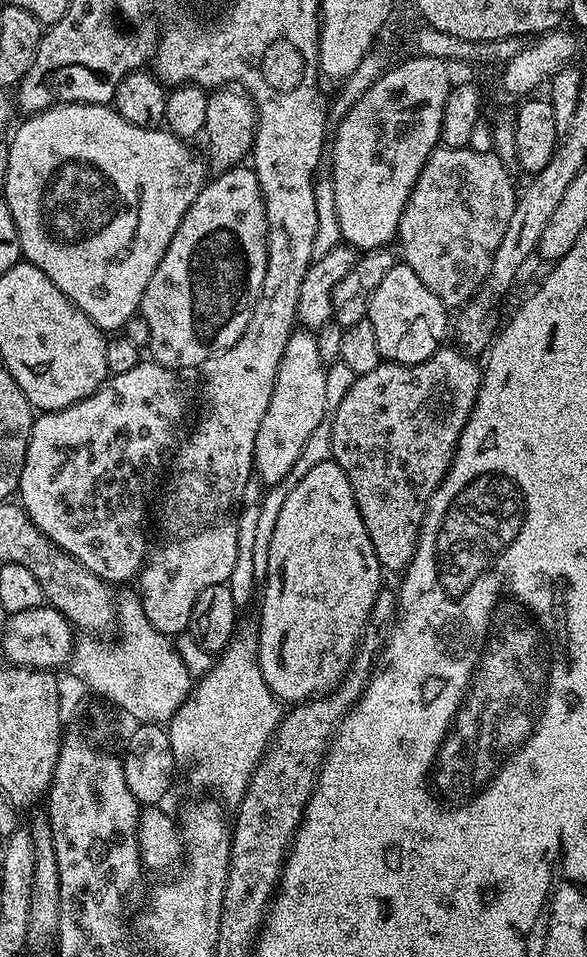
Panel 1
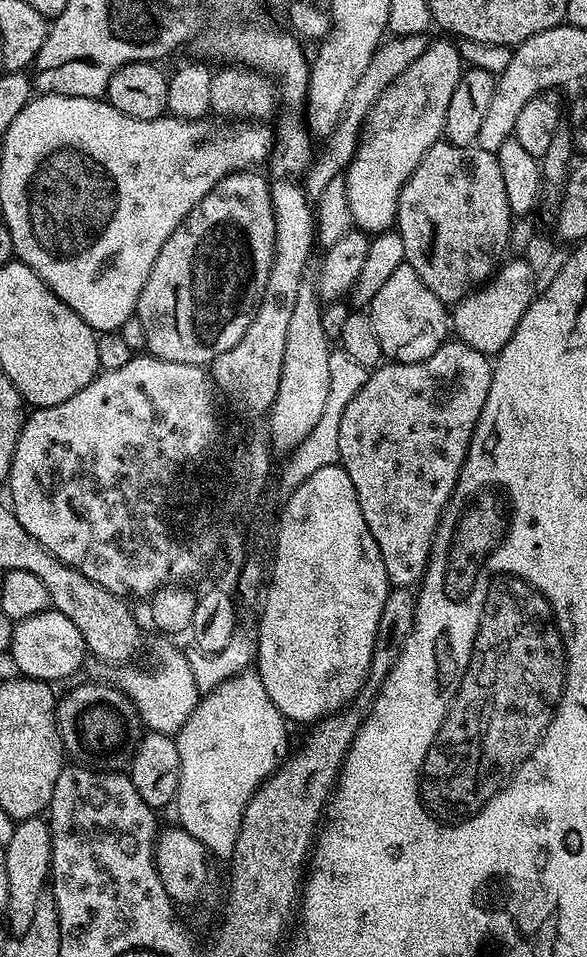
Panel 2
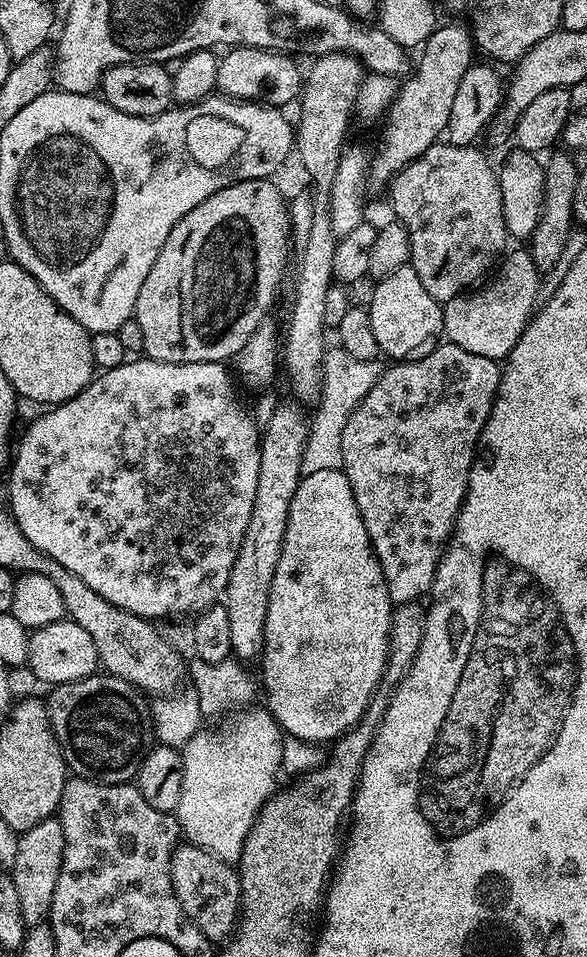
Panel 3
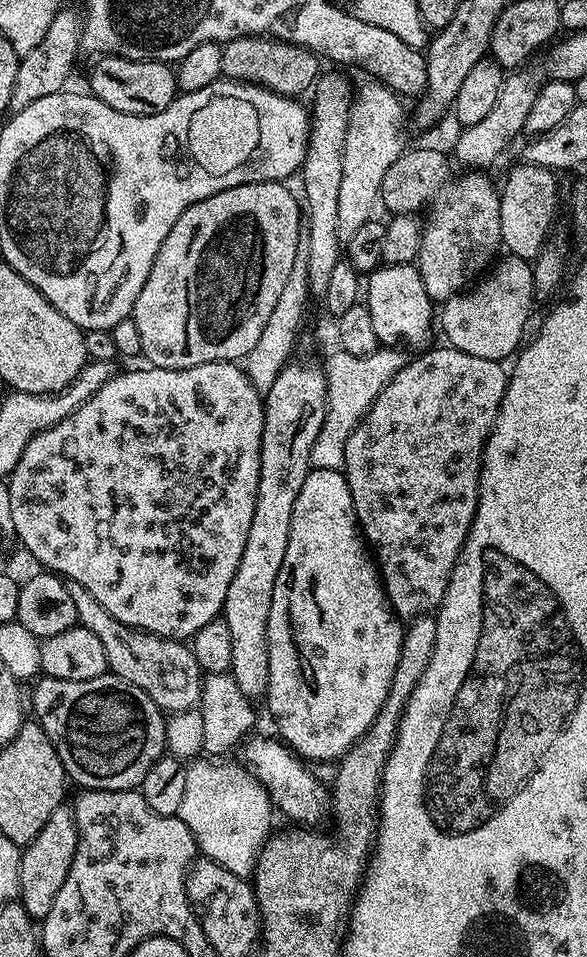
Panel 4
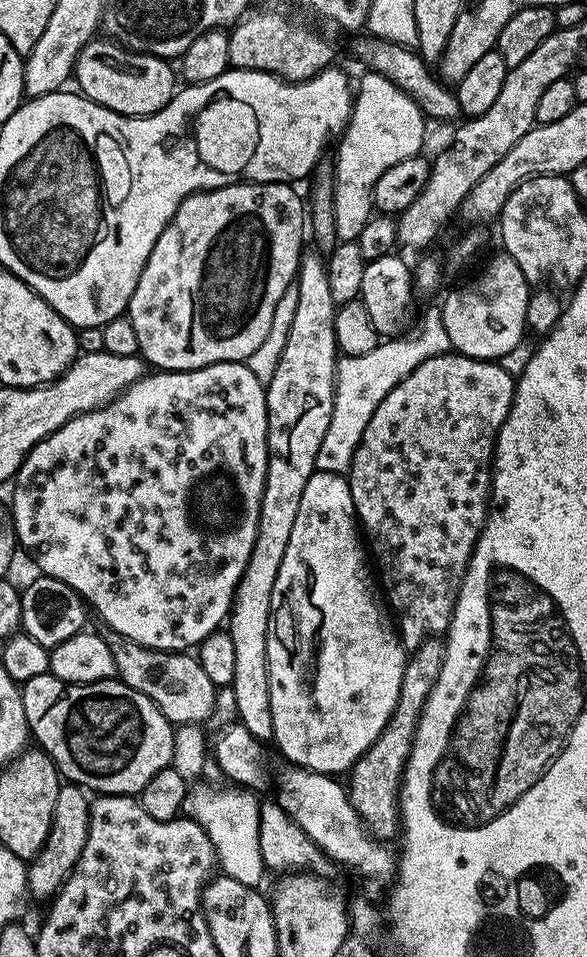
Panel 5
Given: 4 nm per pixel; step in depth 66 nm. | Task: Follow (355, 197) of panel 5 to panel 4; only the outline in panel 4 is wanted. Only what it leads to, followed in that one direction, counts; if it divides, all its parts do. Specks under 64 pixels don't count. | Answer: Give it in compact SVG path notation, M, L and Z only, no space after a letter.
M364 82L364 84L355 89L352 108L348 112L348 129L346 130L346 150L342 154L342 187L338 193L338 238L342 242L354 238L354 234L358 230L362 230L362 226L366 226L366 222L373 219L375 208L378 208L378 201L380 199L380 187L382 186L382 178L386 174L386 170L390 170L390 166L394 166L394 162L398 162L398 158L406 150L406 143L404 144L404 104L405 101L396 93L391 92L385 84L379 82Z

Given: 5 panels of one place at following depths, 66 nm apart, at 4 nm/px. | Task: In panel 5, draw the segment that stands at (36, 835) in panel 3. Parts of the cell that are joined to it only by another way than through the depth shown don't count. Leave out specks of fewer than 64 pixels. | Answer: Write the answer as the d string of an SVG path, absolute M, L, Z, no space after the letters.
M71 782L61 783L50 834L40 853L28 864L28 891L33 901L51 901L68 881L68 875L74 870L78 858L82 858L82 846L86 846L90 830L89 807L90 796L85 789Z

